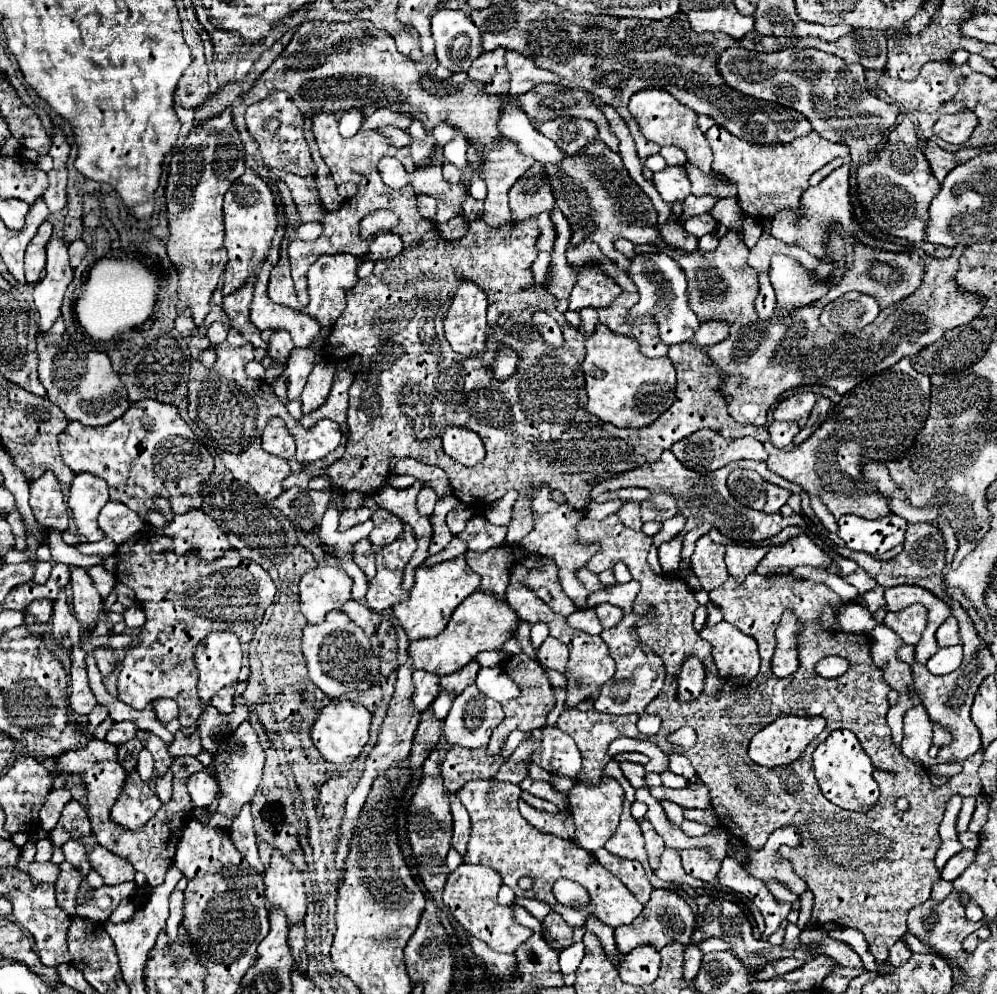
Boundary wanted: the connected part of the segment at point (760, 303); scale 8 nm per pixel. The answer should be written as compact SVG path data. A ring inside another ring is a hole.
M758 275L758 283L760 283L760 293L756 297L756 311L762 321L770 321L772 315L776 313L776 295L774 289L770 287L768 275Z

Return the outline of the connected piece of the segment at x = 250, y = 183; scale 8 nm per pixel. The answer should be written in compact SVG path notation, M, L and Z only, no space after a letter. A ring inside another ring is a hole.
M246 173L236 179L224 195L224 225L226 237L224 247L228 251L228 263L224 269L224 287L222 293L230 295L238 291L264 263L264 255L268 255L270 241L274 237L276 227L276 203L270 187L254 173Z

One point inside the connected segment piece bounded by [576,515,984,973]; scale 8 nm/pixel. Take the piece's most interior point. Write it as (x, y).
(851, 861)

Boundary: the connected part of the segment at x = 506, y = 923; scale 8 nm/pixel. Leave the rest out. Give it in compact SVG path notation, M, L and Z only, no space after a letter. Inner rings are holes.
M460 865L454 873L448 875L446 887L444 887L444 903L454 913L456 921L474 937L482 939L490 949L500 953L512 953L516 947L520 947L533 932L520 923L516 923L510 907L500 907L496 903L498 885L502 885L500 875L490 867L476 867L476 865Z

